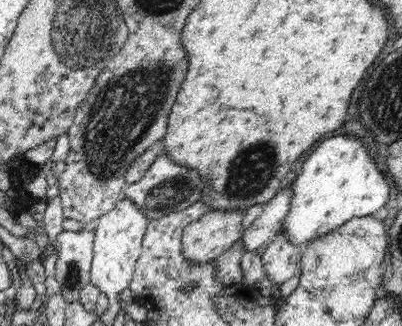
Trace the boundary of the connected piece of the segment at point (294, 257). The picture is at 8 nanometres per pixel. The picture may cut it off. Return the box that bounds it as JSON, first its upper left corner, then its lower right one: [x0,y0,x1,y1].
[263,231,303,286]

